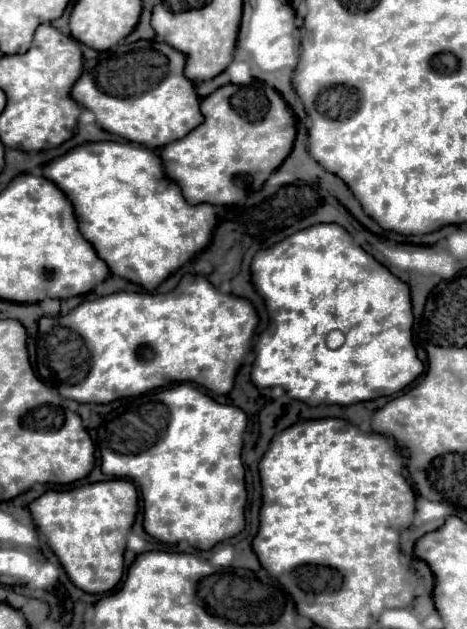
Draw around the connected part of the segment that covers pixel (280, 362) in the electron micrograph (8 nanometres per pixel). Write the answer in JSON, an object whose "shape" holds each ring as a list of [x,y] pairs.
{"shape":[[[321,223],[303,229],[279,245],[259,251],[251,269],[253,283],[263,295],[271,317],[269,327],[255,343],[251,381],[257,387],[279,385],[289,397],[307,405],[353,405],[399,393],[423,373],[411,337],[413,305],[409,285],[355,245],[341,225]]]}

